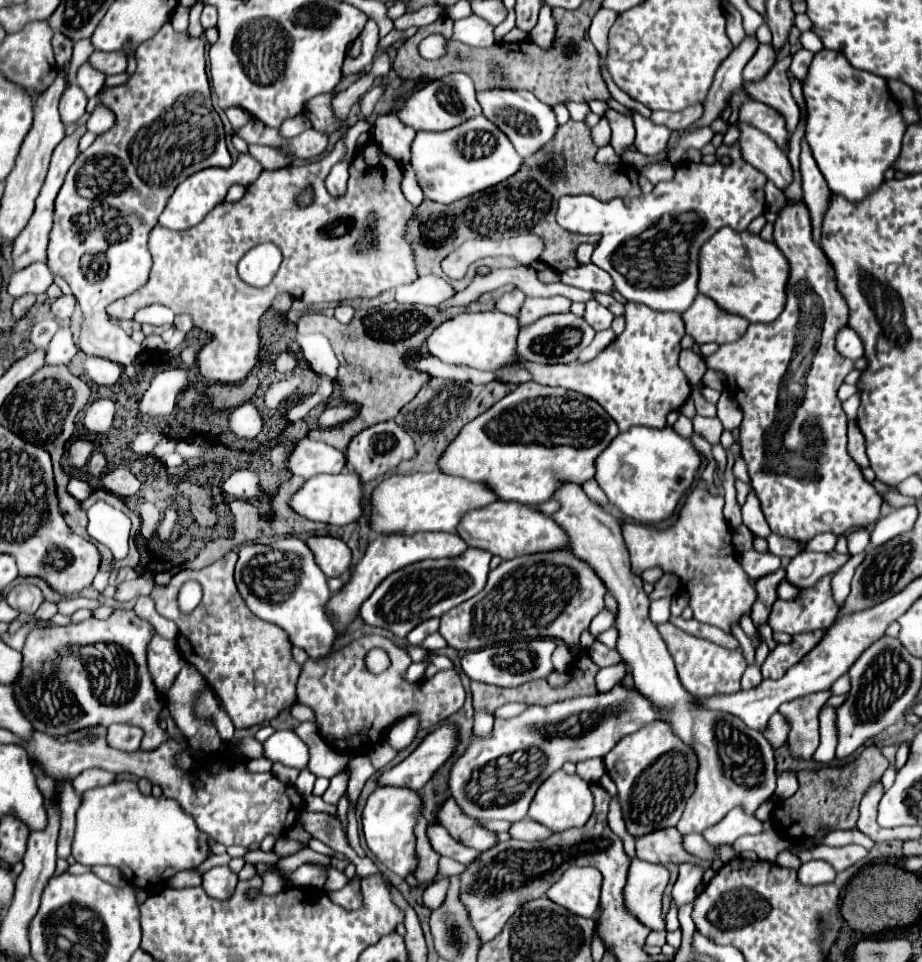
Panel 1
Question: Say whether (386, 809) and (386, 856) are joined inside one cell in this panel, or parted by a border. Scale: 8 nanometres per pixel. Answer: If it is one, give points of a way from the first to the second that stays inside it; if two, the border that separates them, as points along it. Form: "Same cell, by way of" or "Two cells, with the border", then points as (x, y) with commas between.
Same cell, by way of (387, 833)

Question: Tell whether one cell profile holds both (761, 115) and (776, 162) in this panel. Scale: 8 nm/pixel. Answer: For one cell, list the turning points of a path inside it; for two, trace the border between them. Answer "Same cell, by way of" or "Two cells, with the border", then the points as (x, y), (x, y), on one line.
Two cells, with the border (738, 121), (749, 124), (761, 130), (764, 134), (768, 134), (787, 153)

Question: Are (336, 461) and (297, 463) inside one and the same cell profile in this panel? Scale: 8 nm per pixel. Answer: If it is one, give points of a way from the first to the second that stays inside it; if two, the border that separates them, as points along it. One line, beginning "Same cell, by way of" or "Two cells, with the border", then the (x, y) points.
Same cell, by way of (317, 460)

